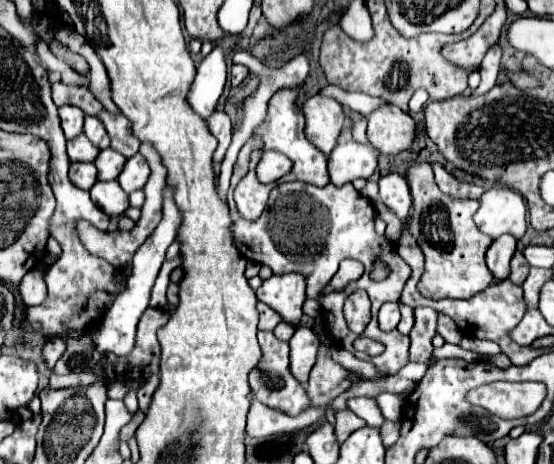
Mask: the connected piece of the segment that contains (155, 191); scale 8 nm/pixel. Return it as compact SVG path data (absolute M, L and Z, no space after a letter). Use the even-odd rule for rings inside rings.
M141 143L139 153L149 161L151 175L149 175L149 179L147 179L147 183L145 183L145 187L143 187L143 191L145 191L145 203L143 203L143 207L141 207L141 219L137 221L137 225L135 225L131 231L113 231L113 233L107 231L107 233L103 233L103 231L95 229L93 225L89 225L89 223L85 223L85 221L79 221L79 223L77 223L77 231L79 231L79 237L81 237L83 245L85 245L85 249L87 249L91 255L97 255L97 257L109 261L111 265L117 265L117 269L119 269L119 265L125 265L125 263L131 261L131 257L135 255L135 251L143 245L143 241L153 233L153 229L155 229L157 223L161 221L161 201L163 201L163 189L165 189L165 185L167 185L167 183L165 183L165 181L167 181L167 169L161 165L161 155L153 149L153 145Z

